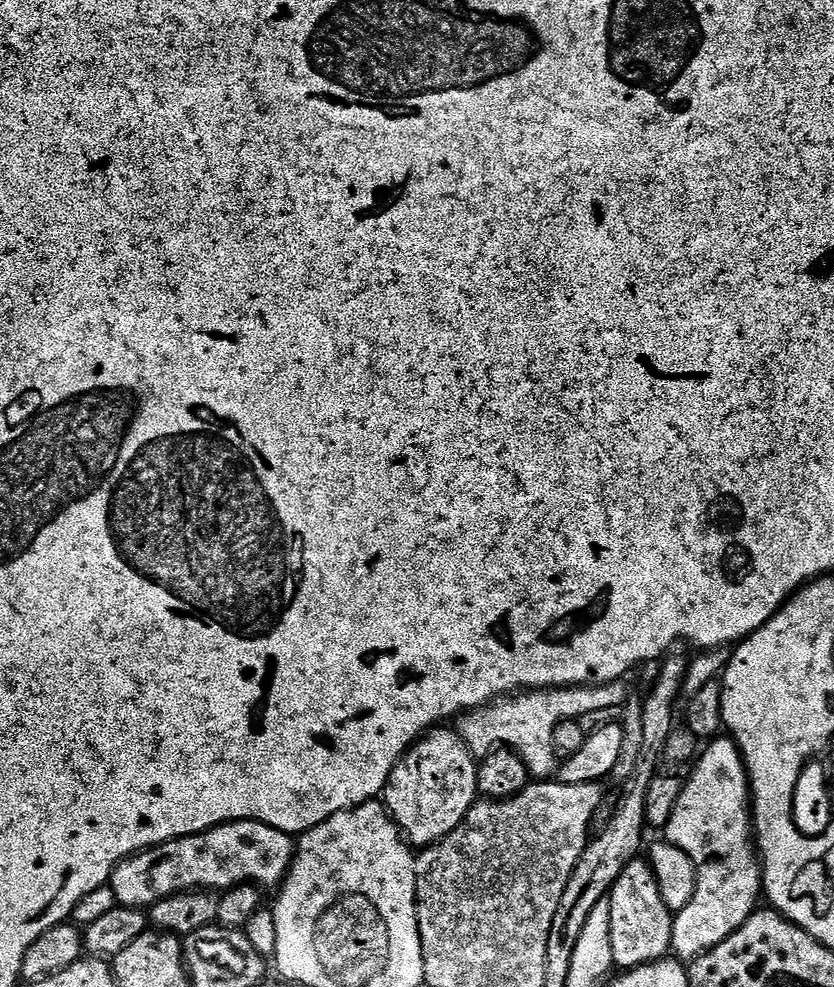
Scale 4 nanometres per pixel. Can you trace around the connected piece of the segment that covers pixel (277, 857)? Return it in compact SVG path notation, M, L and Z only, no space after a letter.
M236 820L193 836L180 836L144 852L135 852L112 871L110 887L119 907L141 910L151 909L160 900L168 900L182 892L227 890L237 884L253 882L265 889L275 889L283 885L296 850L297 845L289 833L257 820Z

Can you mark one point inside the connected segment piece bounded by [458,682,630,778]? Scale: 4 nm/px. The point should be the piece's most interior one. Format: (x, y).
(529, 724)

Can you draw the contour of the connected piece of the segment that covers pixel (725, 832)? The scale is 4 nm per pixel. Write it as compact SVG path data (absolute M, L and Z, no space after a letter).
M725 738L725 740L716 740L708 749L699 753L698 759L695 761L692 778L685 781L684 787L681 789L679 802L672 811L672 816L668 820L666 829L667 843L672 844L678 850L682 850L694 863L696 863L696 889L694 890L694 898L687 904L681 912L675 913L672 921L672 952L675 953L681 961L691 962L704 952L709 952L714 946L718 946L722 942L726 942L726 938L730 938L732 934L757 911L759 900L762 900L762 860L758 855L757 845L754 843L754 808L750 803L750 783L748 781L748 769L745 767L741 752L735 740Z

